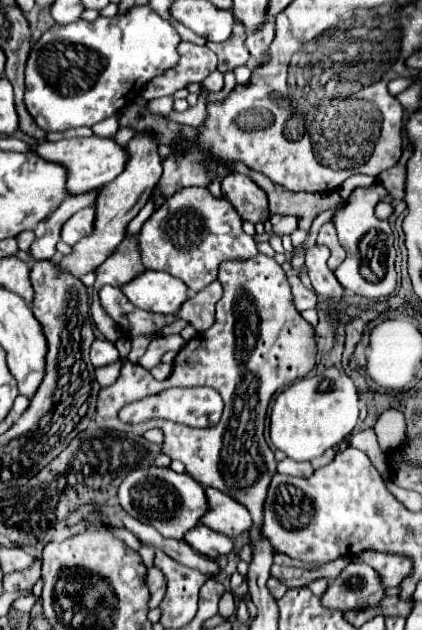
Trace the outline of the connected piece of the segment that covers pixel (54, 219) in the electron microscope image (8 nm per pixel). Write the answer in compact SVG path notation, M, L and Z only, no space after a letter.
M96 192L90 194L80 194L80 196L66 196L66 200L62 200L62 204L50 212L50 216L46 216L46 220L38 222L34 228L36 240L30 246L30 256L34 260L50 260L56 258L56 244L60 240L60 230L62 224L80 208L94 204L94 196Z

